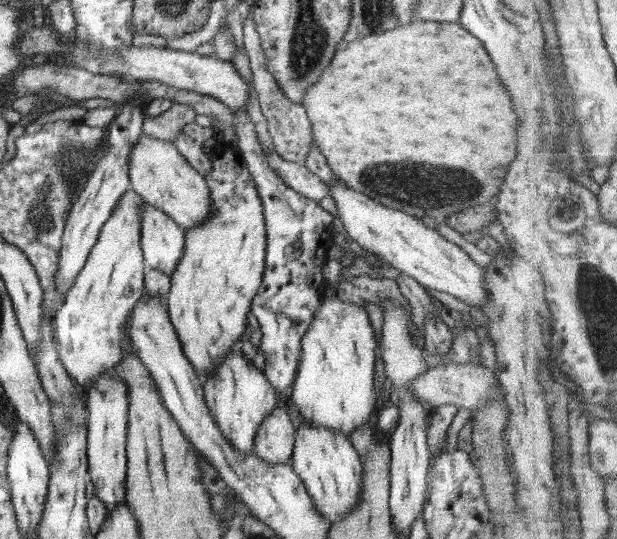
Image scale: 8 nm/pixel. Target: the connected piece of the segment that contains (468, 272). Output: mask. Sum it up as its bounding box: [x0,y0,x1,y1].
[328,178,487,308]

